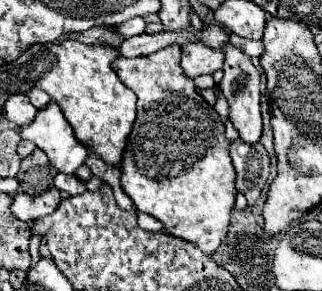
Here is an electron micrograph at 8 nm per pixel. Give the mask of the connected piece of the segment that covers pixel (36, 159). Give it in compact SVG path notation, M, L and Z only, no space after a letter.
M39 148L29 154L29 158L23 158L21 170L17 174L19 190L27 194L41 194L53 186L53 178L57 176L57 170L49 164L45 152Z

